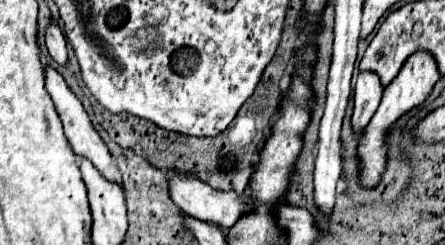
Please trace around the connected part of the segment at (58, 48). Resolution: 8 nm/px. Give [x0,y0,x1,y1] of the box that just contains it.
[45,25,67,67]

